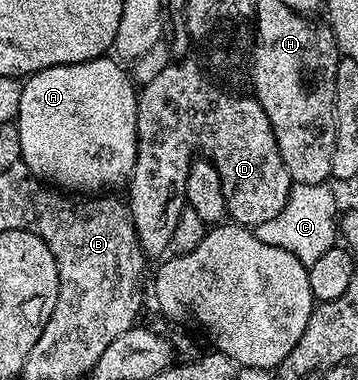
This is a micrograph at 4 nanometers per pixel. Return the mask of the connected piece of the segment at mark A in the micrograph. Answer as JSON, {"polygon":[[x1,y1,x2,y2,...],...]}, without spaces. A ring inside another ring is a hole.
{"polygon":[[104,57,101,59,90,59,84,63,57,65,44,71,38,71,35,75,26,76,25,82,22,84,23,92,21,93,17,116,17,126,21,133,21,153,23,154,21,162,37,178,42,179,44,183,52,188,62,189,67,193,103,193,108,189,115,189,111,187,117,186,118,183,123,185,130,180,133,173,133,165,137,161,137,101,139,97,132,76,126,70,123,72,118,65,120,66,114,58]]}

